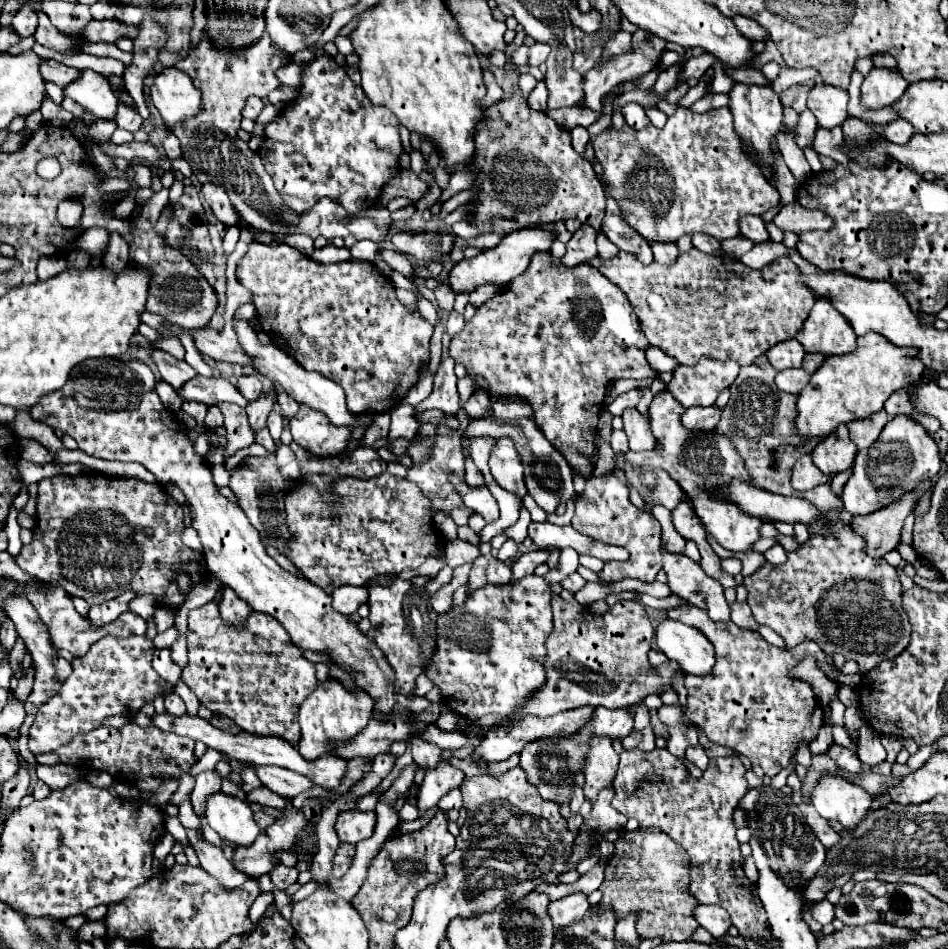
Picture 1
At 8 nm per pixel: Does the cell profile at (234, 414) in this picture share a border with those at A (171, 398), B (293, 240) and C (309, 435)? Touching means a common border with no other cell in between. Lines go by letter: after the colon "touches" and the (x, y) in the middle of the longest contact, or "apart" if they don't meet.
A: apart
B: apart
C: apart

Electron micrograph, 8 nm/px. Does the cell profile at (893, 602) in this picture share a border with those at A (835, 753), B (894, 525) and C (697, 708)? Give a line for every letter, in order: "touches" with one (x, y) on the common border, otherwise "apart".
A: apart
B: touches (863, 541)
C: touches (812, 642)

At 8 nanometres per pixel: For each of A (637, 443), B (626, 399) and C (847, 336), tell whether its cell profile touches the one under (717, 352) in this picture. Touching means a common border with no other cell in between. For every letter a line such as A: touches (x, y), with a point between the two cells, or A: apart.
A: apart
B: apart
C: touches (805, 318)

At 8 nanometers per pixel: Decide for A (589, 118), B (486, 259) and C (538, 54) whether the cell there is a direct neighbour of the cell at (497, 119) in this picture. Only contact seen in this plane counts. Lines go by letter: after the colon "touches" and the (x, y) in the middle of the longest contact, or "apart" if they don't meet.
A: touches (555, 122)
B: touches (518, 230)
C: apart

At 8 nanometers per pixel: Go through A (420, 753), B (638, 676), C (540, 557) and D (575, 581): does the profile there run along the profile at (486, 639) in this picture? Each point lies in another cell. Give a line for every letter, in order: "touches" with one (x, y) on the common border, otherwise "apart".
A: apart
B: touches (535, 690)
C: touches (522, 577)
D: touches (567, 576)

